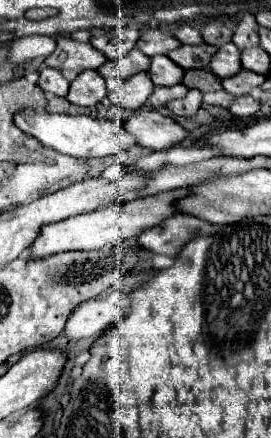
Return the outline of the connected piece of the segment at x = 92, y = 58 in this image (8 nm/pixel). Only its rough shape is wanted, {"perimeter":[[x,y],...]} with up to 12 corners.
{"perimeter":[[59,36],[45,64],[57,70],[97,70],[107,58],[89,42]]}

